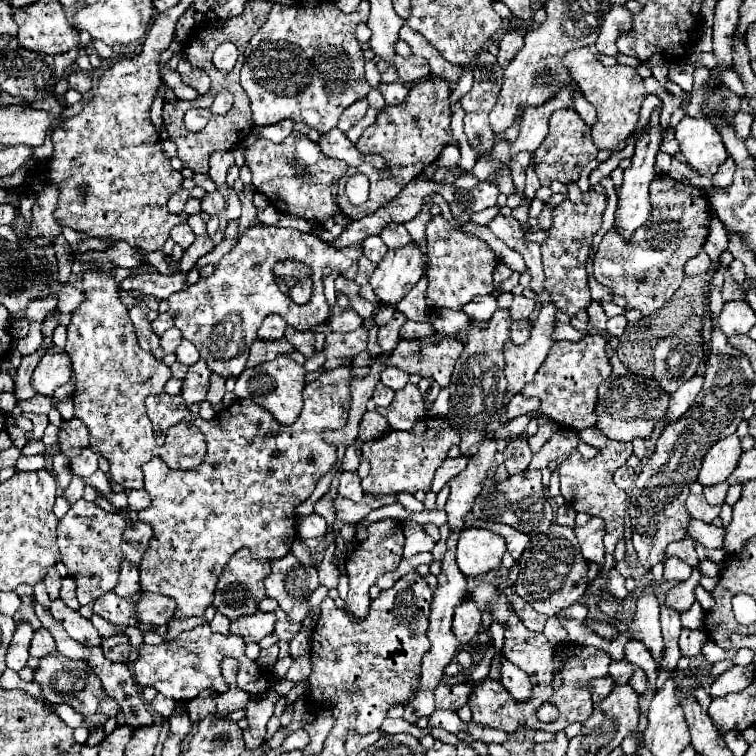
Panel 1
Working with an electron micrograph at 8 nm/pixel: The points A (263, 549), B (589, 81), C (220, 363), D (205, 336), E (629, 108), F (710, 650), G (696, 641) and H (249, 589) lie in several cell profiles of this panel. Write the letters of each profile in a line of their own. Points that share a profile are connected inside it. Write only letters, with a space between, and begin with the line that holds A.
A
B E
C D
F
G
H

